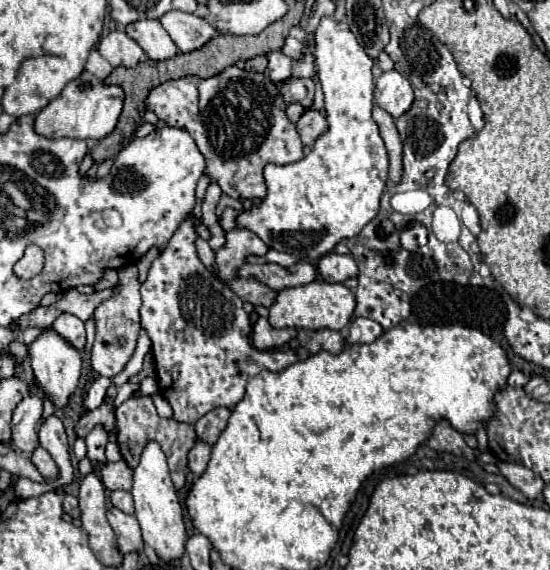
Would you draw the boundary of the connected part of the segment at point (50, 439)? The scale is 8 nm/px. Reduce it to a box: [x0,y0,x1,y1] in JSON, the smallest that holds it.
[39,417,73,491]

